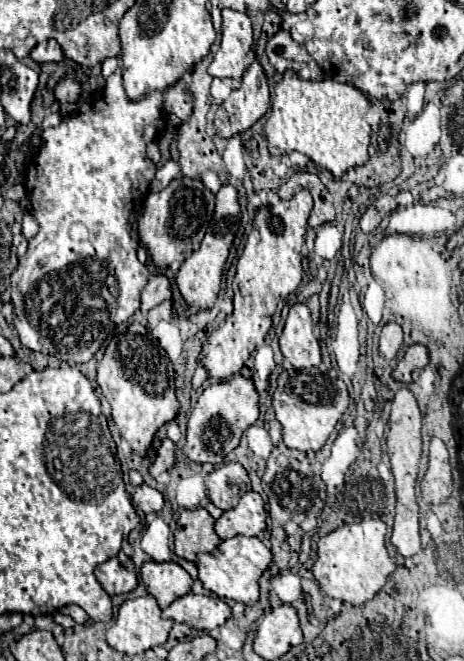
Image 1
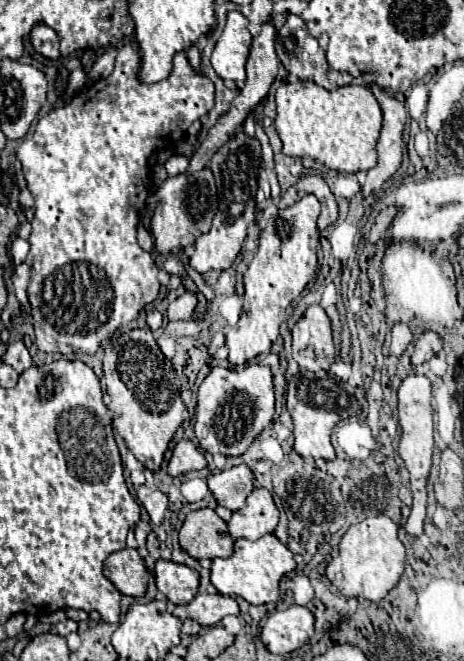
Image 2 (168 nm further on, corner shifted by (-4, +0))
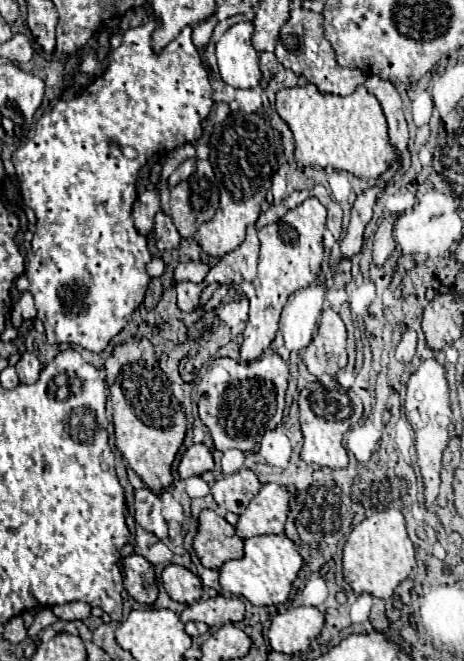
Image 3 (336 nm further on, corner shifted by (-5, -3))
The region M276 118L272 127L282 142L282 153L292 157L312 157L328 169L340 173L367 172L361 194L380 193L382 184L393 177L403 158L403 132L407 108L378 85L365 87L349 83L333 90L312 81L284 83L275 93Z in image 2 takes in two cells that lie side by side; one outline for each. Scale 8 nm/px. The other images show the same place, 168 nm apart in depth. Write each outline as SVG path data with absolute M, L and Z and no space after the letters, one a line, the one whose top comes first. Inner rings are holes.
M300 80L284 83L275 94L277 114L271 124L278 132L284 155L306 155L340 173L367 172L377 165L376 144L383 115L369 87L352 82L328 90L312 81Z
M370 85L374 98L381 107L383 121L379 133L377 149L377 165L367 171L366 181L361 185L361 194L368 196L380 193L382 184L393 177L401 167L403 158L403 132L407 121L407 108L404 103L395 99L378 85Z

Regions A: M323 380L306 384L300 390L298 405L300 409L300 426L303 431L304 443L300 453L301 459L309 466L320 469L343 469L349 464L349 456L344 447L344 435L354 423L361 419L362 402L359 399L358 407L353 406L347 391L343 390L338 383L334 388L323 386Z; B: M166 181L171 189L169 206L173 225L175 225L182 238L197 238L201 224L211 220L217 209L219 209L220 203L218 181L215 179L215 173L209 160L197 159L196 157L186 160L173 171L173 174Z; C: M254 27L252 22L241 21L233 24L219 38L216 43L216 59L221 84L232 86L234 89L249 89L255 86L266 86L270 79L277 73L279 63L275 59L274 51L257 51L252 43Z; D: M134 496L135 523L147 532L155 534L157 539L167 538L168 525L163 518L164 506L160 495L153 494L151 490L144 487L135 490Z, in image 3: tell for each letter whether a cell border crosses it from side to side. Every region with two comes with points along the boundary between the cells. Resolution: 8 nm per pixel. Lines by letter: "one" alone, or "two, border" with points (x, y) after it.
A: one
B: two, border (196, 158), (195, 167), (188, 177), (170, 188)
C: two, border (260, 51), (258, 54), (258, 66), (262, 76), (260, 84)
D: one

